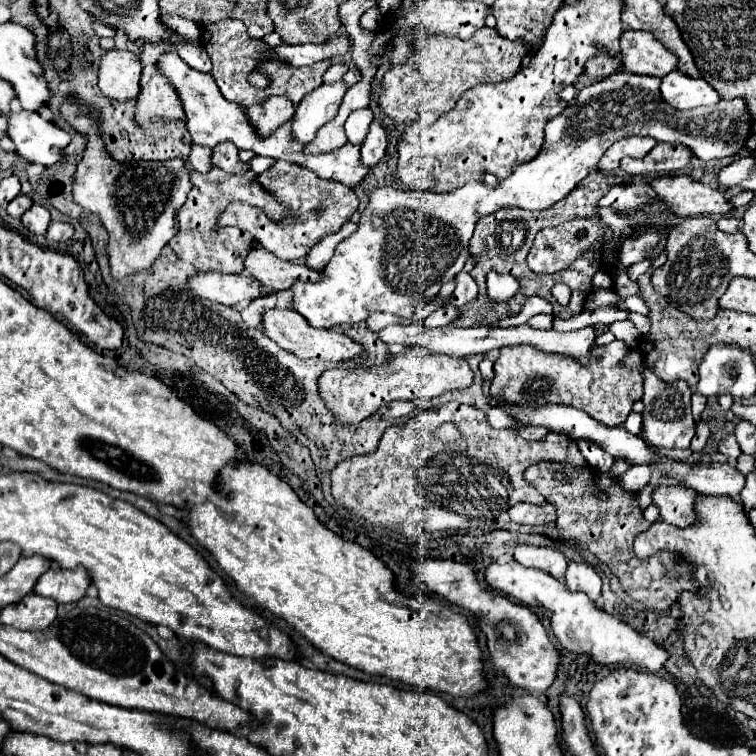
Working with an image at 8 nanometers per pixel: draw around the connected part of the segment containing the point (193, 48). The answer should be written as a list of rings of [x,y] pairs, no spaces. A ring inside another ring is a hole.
[[[187,42],[187,44],[177,44],[179,56],[199,72],[211,72],[211,60],[205,52],[205,48],[199,42]]]

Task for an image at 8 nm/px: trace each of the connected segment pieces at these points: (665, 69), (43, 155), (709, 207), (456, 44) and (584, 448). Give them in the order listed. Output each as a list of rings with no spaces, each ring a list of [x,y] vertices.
[[[625,30],[621,36],[623,68],[633,74],[657,76],[677,70],[677,58],[649,32]]]
[[[27,110],[9,116],[7,134],[15,142],[19,156],[27,162],[43,166],[63,160],[67,142],[71,142],[71,136],[65,130]]]
[[[663,176],[651,182],[651,188],[667,204],[667,208],[683,218],[729,214],[733,204],[725,198],[723,188],[711,188],[689,176]]]
[[[483,26],[469,40],[431,36],[423,50],[417,50],[415,56],[403,64],[385,72],[381,80],[381,110],[393,122],[435,122],[441,114],[449,112],[455,102],[475,84],[495,84],[503,82],[509,76],[515,76],[521,68],[521,62],[527,54],[527,48],[521,42],[511,42],[495,28]]]
[[[575,440],[575,442],[581,448],[583,458],[595,472],[609,472],[609,468],[613,466],[613,456],[607,456],[607,452],[603,452],[603,448],[599,448],[597,444],[591,444],[591,440]]]

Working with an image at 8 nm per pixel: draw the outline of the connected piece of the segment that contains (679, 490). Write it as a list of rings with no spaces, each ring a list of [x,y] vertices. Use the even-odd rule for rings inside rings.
[[[657,486],[653,502],[661,510],[661,520],[673,526],[691,526],[697,522],[695,500],[699,492],[687,486]]]

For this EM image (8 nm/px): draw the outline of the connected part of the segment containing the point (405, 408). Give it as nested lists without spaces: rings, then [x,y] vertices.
[[[393,401],[387,404],[387,411],[384,413],[384,417],[399,418],[410,415],[415,410],[414,404],[410,401]]]

